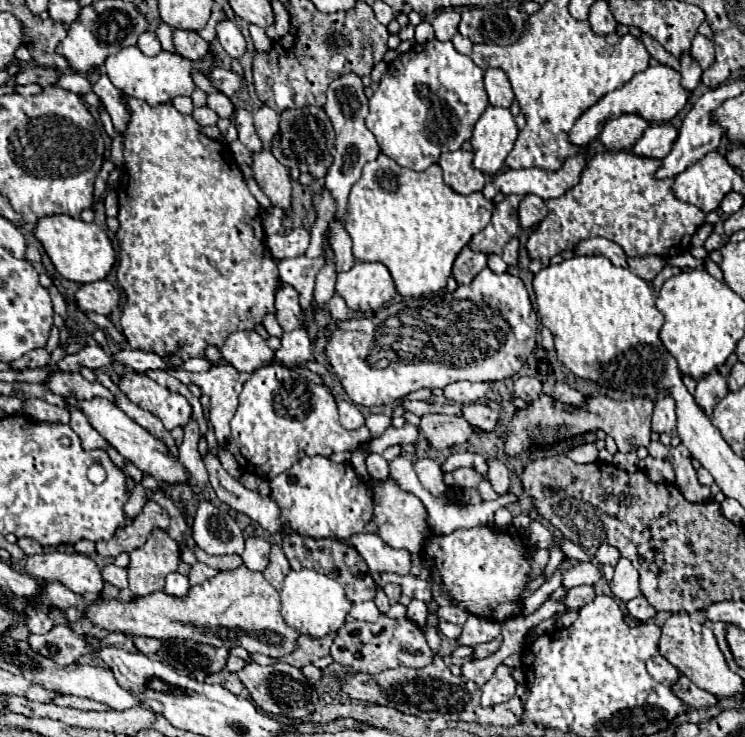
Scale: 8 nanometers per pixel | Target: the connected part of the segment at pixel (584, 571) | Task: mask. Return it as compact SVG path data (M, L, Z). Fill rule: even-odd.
M576 561L576 565L564 573L564 581L562 583L568 589L572 589L576 585L596 585L602 577L604 575L602 575L598 565L594 565L594 563L578 563Z

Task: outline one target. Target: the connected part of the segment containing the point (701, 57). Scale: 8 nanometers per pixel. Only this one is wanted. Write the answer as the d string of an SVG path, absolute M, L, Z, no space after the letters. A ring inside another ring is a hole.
M696 35L696 37L692 39L690 55L700 63L702 69L710 67L712 61L714 61L714 47L712 47L712 41L706 39L704 35Z

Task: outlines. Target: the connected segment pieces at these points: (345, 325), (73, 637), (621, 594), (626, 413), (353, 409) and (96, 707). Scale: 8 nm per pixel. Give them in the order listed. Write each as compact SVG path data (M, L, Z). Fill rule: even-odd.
M486 267L472 279L472 283L460 285L454 293L446 291L430 299L398 301L378 309L370 319L332 321L328 331L326 357L344 391L352 403L376 407L392 405L422 387L438 389L456 381L502 381L512 377L536 347L538 317L520 277L514 277L508 271L498 275Z
M54 625L44 635L30 635L28 643L32 651L56 661L58 665L76 663L80 655L88 653L88 645L82 635L72 631L68 625Z
M620 557L618 565L616 565L614 579L610 581L610 589L612 589L612 595L622 601L630 601L640 595L638 571L626 557Z
M542 393L536 401L532 401L528 407L516 409L512 421L508 423L506 435L504 435L504 451L512 459L520 459L524 453L530 453L534 447L538 449L552 449L560 445L562 441L572 441L574 437L596 433L602 429L606 435L610 435L620 453L636 451L640 445L648 447L650 443L650 415L652 415L652 401L648 397L634 397L630 401L616 401L606 395L590 395L580 407L574 407L574 411L566 411L556 405L556 397Z
M340 401L338 403L338 411L340 411L340 425L344 429L360 429L364 425L364 415L358 411L356 405L348 403L348 401Z
M62 695L60 699L56 699L56 705L60 707L72 707L72 709L80 709L80 711L112 711L102 703L96 703L92 699L82 699L76 695Z

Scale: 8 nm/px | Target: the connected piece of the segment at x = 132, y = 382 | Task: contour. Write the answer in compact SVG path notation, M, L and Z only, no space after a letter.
M126 373L122 375L118 389L138 407L154 413L168 431L174 427L184 427L192 415L192 407L180 393L160 387L156 381L144 373Z

